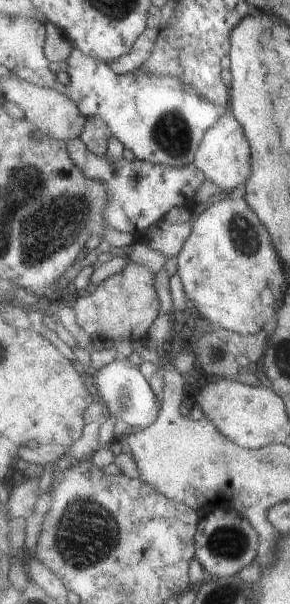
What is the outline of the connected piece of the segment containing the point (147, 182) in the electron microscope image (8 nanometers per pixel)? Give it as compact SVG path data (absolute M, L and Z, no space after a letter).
M80 138L69 143L69 152L84 175L105 183L109 195L109 204L105 213L106 225L111 230L132 233L134 243L142 241L149 234L146 232L164 220L172 209L184 207L190 201L194 203L199 189L208 179L204 171L195 163L173 168L136 159L131 155L127 155L122 160L112 161L107 155L106 157L96 155Z

